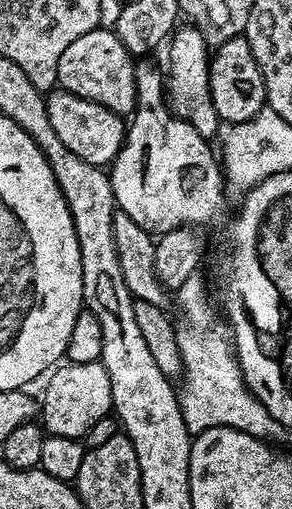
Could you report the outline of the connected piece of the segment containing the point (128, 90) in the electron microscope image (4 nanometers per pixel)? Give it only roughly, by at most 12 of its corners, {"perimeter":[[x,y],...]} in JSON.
{"perimeter":[[114,30],[77,37],[58,86],[127,117],[136,60]]}

